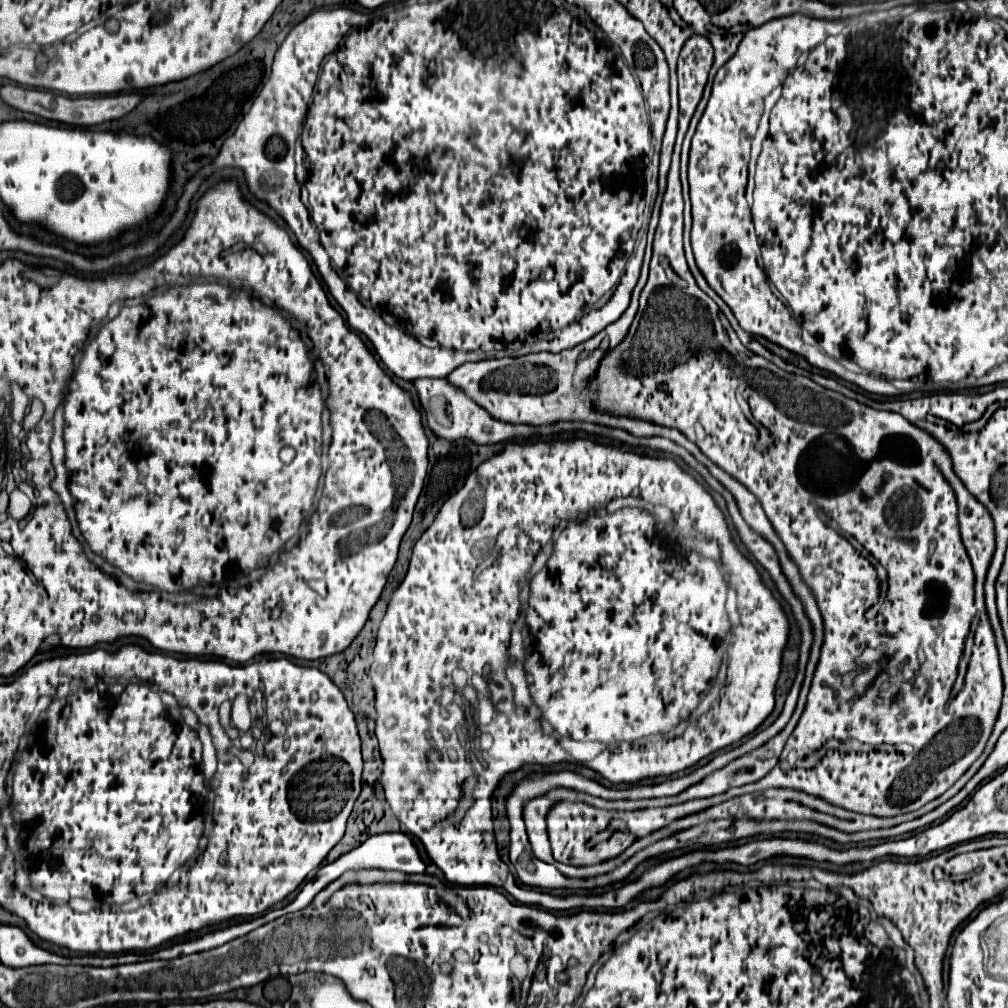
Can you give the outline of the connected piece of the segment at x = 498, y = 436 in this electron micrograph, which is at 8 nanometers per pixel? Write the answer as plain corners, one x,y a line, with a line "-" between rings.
419,378
413,380
413,386
417,390
419,402
427,414
427,426
429,430
439,438
447,442
455,442
459,438
467,438
477,446
493,446
493,444
503,444
511,442
515,438
531,438
531,436
557,436
557,426
563,424
553,424
553,426
541,426
541,428
531,428
531,426
515,426
515,424
499,424
483,408
473,404
461,390
453,388
447,380
433,380
433,378

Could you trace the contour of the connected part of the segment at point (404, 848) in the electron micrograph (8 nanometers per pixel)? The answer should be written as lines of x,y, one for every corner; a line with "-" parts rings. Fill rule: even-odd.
403,832
375,834
361,844
365,846
365,868
401,870
405,874
423,874
425,862
413,840

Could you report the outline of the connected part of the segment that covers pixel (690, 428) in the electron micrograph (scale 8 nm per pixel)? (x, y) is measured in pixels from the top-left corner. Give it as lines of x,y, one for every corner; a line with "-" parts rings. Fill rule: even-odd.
693,34
693,36
691,36
685,44
683,44
683,48
681,48
681,54
679,54
677,62
677,77
679,86
679,134
677,134
675,152
673,152
673,162
671,162
671,170
669,170
669,182
667,182
666,191
663,196
661,218
659,218
659,226
657,226
657,232
655,232
655,242
653,242
653,258
651,258
649,280
647,280
647,284
645,284
645,288
643,288
643,292
641,292
641,298
639,298
639,312
637,312
637,316
635,316
635,320
633,320
633,324
631,324
631,328
629,328
627,336
623,338
623,342
621,342
621,344
617,344
617,348
613,348
613,350
609,350
609,352
605,354
605,358
601,360
601,364
599,364
599,368
597,368
597,372
595,372
595,376
593,376
593,380
591,380
591,386
589,386
587,390
589,390
589,394
591,394
591,404
593,404
595,408
601,408
601,412
609,412
611,416
627,416
627,418
631,418
631,420
643,420
643,422
651,422
651,424
659,424
659,426
667,426
667,428
677,428
677,430
679,430
679,432
683,432
683,434
685,434
685,436
687,436
693,444
697,444
697,446
699,446
699,450
701,450
701,452
703,452
709,460
713,460
713,464
717,464
721,470
725,470
729,476
733,476
737,482
741,482
741,484
743,484
743,486
745,486
751,494
755,494
755,496
757,496
757,500
761,502
761,506
763,506
763,510
765,510
765,514
767,514
769,522
773,524
775,532
777,532
777,534
779,534
779,538
783,540
783,544
785,544
785,548
787,548
787,552
789,552
791,560
797,564
797,568
799,568
799,572
801,572
803,582
809,586
811,594
815,596
815,602
817,602
819,612
821,612
821,616
823,616
823,646
821,646
821,656
819,656
819,662
817,662
817,668
815,668
815,674
813,674
813,682
811,682
811,688
809,688
809,694
807,694
807,704
819,704
819,706
807,706
809,710
805,710
805,714
801,716
799,724
795,726
793,734
789,736
789,740
787,740
787,744
785,744
785,748
783,748
783,760
787,760
787,762
789,762
787,772
783,772
779,766
775,766
775,768
773,768
767,776
763,776
763,778
761,778
761,780
757,780
757,782
751,782
751,784
745,784
745,786
737,786
737,788
729,788
727,792
717,794
717,796
697,798
697,800
687,800
687,802
683,802
683,804
665,806
665,808
645,808
645,810
603,810
603,808
593,808
591,804
585,804
585,802
567,802
567,800
553,804
553,806
549,808
549,812
547,812
547,816
545,816
545,822
547,822
547,834
549,834
551,848
553,848
553,856
555,856
555,860
561,860
561,862
565,862
565,864
573,864
573,866
595,864
595,862
603,862
603,860
607,860
607,858
613,858
613,856
617,856
619,852
623,852
623,850
625,850
625,848
627,848
627,846
629,846
635,838
641,838
641,836
645,836
645,834
649,834
649,832
653,832
653,830
657,830
657,828
661,828
661,826
667,826
671,820
675,820
675,818
679,818
679,816
693,814
693,812
705,810
705,808
709,808
709,806
713,806
713,804
719,804
719,802
723,802
723,800
727,800
727,798
733,798
733,796
739,796
739,794
745,794
745,792
759,792
759,790
765,790
765,788
771,788
771,786
775,786
775,788
777,788
777,786
799,788
799,790
805,790
805,792
809,792
809,794
821,796
821,798
829,800
831,804
837,804
837,806
849,808
849,810
853,810
853,812
861,812
861,814
895,816
895,814
901,814
901,812
913,812
913,810
921,808
923,804
927,804
927,802
935,800
937,796
941,796
945,790
949,790
949,788
951,788
951,786
953,786
953,784
955,784
955,782
957,782
957,780
959,780
959,778
967,772
967,768
969,768
969,766
971,766
971,764
973,764
973,762
981,756
981,752
983,752
983,748
985,748
985,744
987,744
987,740
989,740
989,736
991,736
991,732
993,732
995,720
997,720
997,716
999,716
1001,700
1003,700
1003,672
1001,672
1001,666
999,666
999,652
997,652
995,634
993,634
993,628
991,627
987,616
984,597
984,583
987,576
987,570
989,570
991,558
993,558
993,554
995,554
995,522
993,522
993,518
991,518
989,510
987,510
987,508
985,508
985,506
983,506
983,504
981,504
981,502
979,502
979,500
977,500
977,498
975,498
975,496
973,496
973,494
965,488
965,484
963,484
963,482
961,482
958,476
954,473
950,455
944,446
933,438
929,432
925,432
923,428
917,428
915,424
911,424
907,418
903,418
903,416
901,416
901,414
897,414
897,412
887,412
887,410
875,410
875,408
869,408
869,406
865,406
865,404
861,404
861,402
857,402
857,400
853,400
853,398
843,396
841,392
827,390
827,388
823,388
823,386
815,384
811,378
805,378
805,376
793,376
793,374
789,374
787,370
777,368
773,362
765,360
763,356
757,356
757,354
749,352
749,350
741,344
741,340
737,338
737,334
735,334
735,330
731,328
729,320
727,320
721,312
717,312
715,316
711,316
711,320
709,320
711,324
707,324
707,328
703,328
703,326
705,326
705,304
709,304
709,300
705,300
705,292
697,286
697,282
695,282
693,274
689,272
689,268
687,268
687,260
685,260
685,252
683,252
683,198
681,198
681,182
679,182
679,154
681,154
681,142
683,142
683,136
685,136
685,132
687,132
687,128
689,128
689,120
691,120
691,116
693,116
693,112
695,112
695,108
697,108
697,104
699,104
699,100
701,100
701,94
703,94
705,84
707,84
707,76
709,76
711,64
713,64
713,46
711,46
709,38
707,38
707,36
697,36
697,34
-
739,388
741,388
741,392
745,394
747,404
751,406
751,416
755,416
755,422
751,422
751,420
747,420
747,418
743,416
743,410
741,410
739,400
737,400
737,390
739,390
-
857,458
859,458
859,460
863,460
863,462
867,462
867,470
861,474
861,480
857,480
857,484
851,488
851,460
857,460
-
957,500
961,500
961,532
959,532
959,506
957,506
-
861,548
863,548
863,550
867,550
869,554
873,554
873,556
879,560
879,564
887,566
889,590
887,590
887,596
885,596
885,602
883,602
883,610
879,610
879,614
875,616
875,620
867,620
867,618
863,616
863,614
865,614
865,610
867,610
867,608
871,608
871,606
877,602
877,592
879,592
879,586
877,586
877,578
875,578
875,568
873,568
873,566
871,566
871,562
863,556
-
977,609
979,623
975,630
973,656
971,656
969,670
967,670
967,676
965,676
965,686
963,686
961,692
959,692
949,703
951,688
953,688
953,684
955,684
955,678
957,678
957,668
959,668
959,662
961,662
961,652
963,652
963,648
965,648
965,640
967,640
967,636
969,636
971,622
973,622
973,618
975,618
975,614
977,614
-
879,644
887,644
887,646
889,646
889,652
887,652
887,658
885,658
885,664
883,664
883,672
881,672
881,674
877,676
877,680
871,684
869,694
855,696
851,690
843,690
843,688
839,690
839,694
841,694
841,696
839,696
839,694
833,694
833,692
837,692
837,680
833,680
833,672
851,672
851,670
855,670
853,658
855,658
855,656
859,656
859,654
861,654
861,650
863,650
865,646
875,648
875,646
879,646
-
893,666
897,666
897,668
901,670
901,676
903,676
903,672
909,672
909,676
915,676
913,684
911,684
911,686
893,686
893,684
889,684
889,678
885,678
885,676
891,676
891,678
893,678
893,672
895,672
895,668
893,668
-
821,696
831,696
831,698
829,698
829,702
827,702
827,704
823,704
823,706
821,706
-
967,718
969,718
969,724
963,724
963,734
961,734
961,728
959,728
959,736
935,738
941,730
953,728
955,724
961,724
961,720
967,720
-
831,738
839,738
839,740
845,740
845,738
855,738
855,740
859,740
859,742
863,742
863,744
869,744
869,746
871,746
871,750
869,750
867,754
833,754
833,756
821,756
821,758
817,760
817,764
815,764
815,766
811,766
811,768
801,768
801,766
797,766
797,760
799,760
799,758
805,758
809,752
813,752
813,750
821,748
821,746
823,746
827,740
831,740
-
899,744
909,744
913,752
911,752
911,754
905,754
905,752
899,752
899,748
895,748
895,750
891,748
891,752
883,752
883,750
881,750
881,746
899,746
-
931,744
933,744
933,750
937,748
937,750
947,750
947,752
923,752
923,750
929,750
929,746
931,746
-
899,778
901,778
901,792
891,792
891,788
893,788
895,780
899,780
-
613,816
617,816
619,820
623,820
623,822
625,822
625,830
613,830
613,832
611,832
611,836
609,836
607,840
591,844
591,842
593,842
593,838
595,838
595,834
597,834
597,832
601,832
601,830
605,830
605,828
609,826
609,820
611,820

